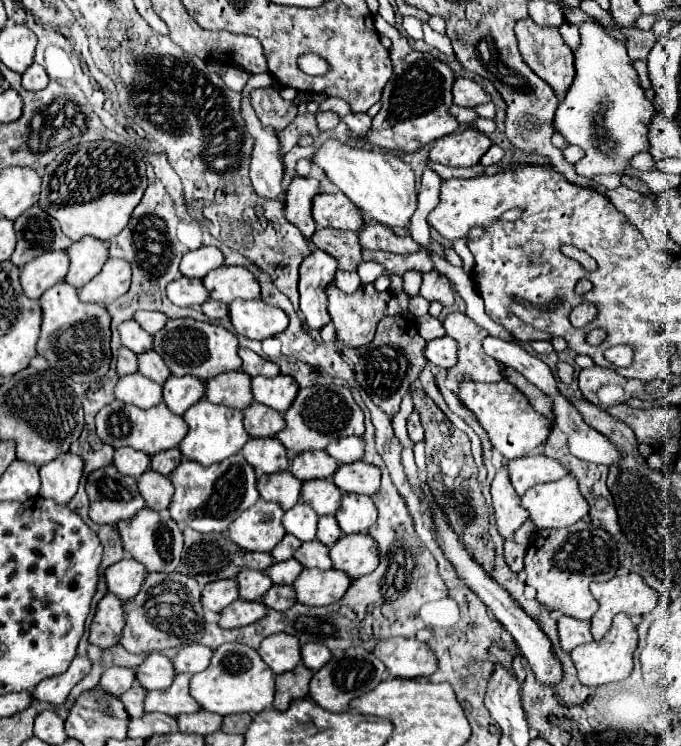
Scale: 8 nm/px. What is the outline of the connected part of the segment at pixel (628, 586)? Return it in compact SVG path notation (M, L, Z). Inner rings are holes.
M638 573L612 577L604 583L592 583L590 591L600 603L600 609L592 617L592 635L596 641L606 635L616 613L640 617L650 613L658 601L658 593Z

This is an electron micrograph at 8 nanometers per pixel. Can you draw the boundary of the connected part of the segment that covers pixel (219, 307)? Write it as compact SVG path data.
M208 299L206 303L202 303L200 309L202 309L210 319L222 319L222 317L226 317L226 315L230 313L228 305L224 305L224 303L220 303L220 301L214 301L214 299Z

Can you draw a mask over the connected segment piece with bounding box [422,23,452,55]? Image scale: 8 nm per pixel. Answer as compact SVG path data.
M424 23L422 27L424 27L424 41L426 41L426 45L430 45L430 47L434 47L434 49L442 51L444 55L452 55L452 45L450 45L450 41L448 41L448 35L446 35L446 33L432 31L428 23Z

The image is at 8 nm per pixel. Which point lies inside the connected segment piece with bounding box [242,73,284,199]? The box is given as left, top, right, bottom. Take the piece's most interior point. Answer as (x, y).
(266, 172)

